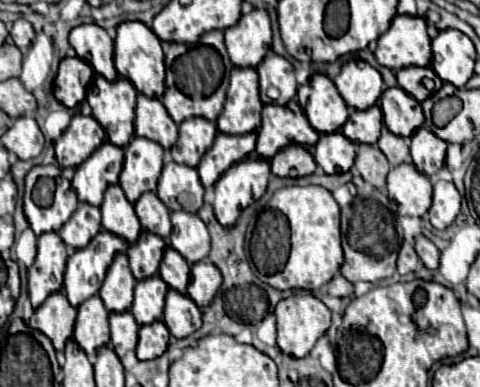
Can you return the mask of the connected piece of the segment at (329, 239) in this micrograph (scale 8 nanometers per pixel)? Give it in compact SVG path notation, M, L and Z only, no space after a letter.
M285 186L269 200L271 208L281 210L291 226L291 254L283 272L275 276L259 274L259 279L277 290L317 290L327 284L343 264L341 230L339 230L339 206L329 190L323 186Z

